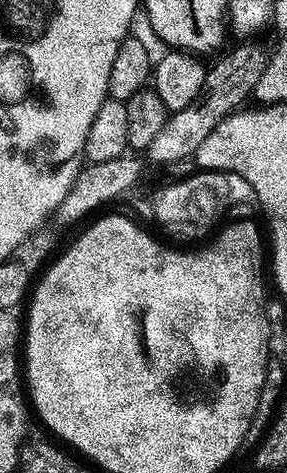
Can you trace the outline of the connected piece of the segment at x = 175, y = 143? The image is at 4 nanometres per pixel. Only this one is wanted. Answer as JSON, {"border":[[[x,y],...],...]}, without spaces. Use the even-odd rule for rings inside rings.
{"border":[[[241,44],[214,68],[210,67],[205,77],[201,99],[194,107],[174,112],[166,119],[163,130],[159,130],[155,142],[151,142],[147,156],[160,166],[196,157],[199,146],[203,146],[207,134],[211,134],[211,130],[215,130],[219,122],[238,111],[245,99],[248,101],[252,97],[255,86],[259,86],[259,78],[263,78],[263,70],[269,64],[269,58],[270,53],[267,48],[265,52],[263,45]]]}

